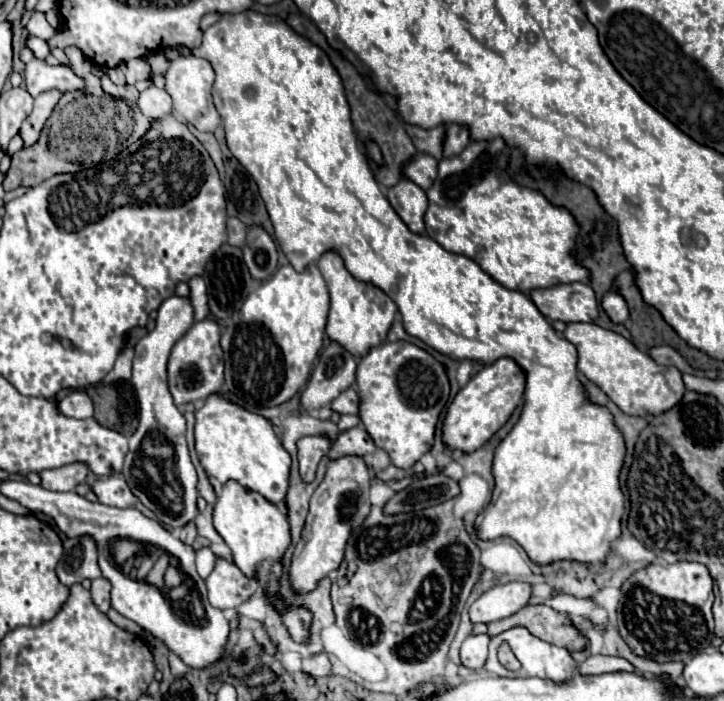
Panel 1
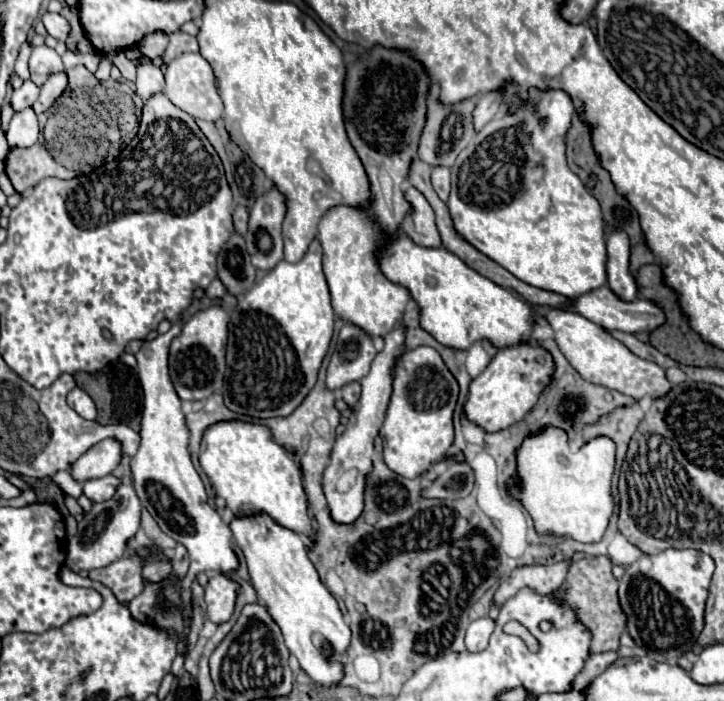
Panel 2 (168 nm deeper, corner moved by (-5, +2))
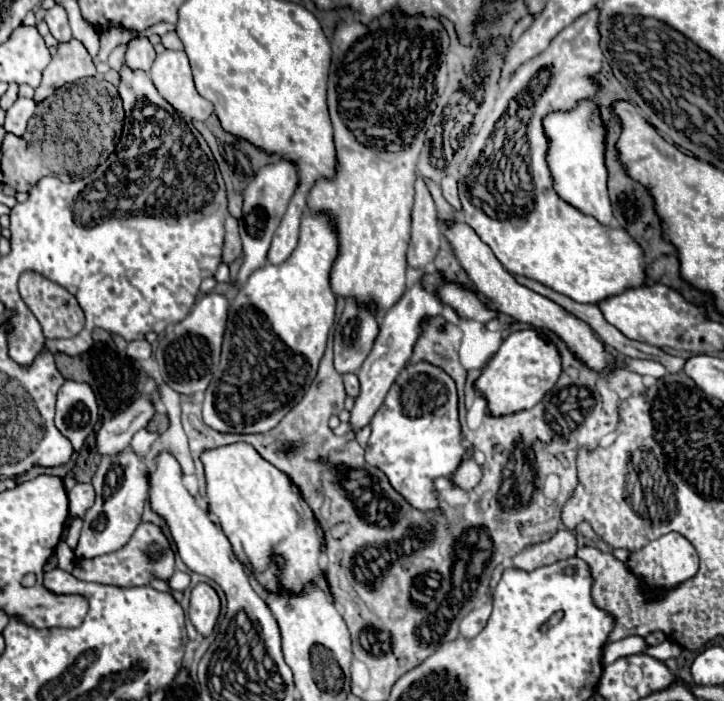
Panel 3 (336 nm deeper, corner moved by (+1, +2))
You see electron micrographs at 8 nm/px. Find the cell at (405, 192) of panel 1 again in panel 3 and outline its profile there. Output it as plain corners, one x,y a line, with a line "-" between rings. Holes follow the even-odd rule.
417,176
415,182
415,204
411,218
413,218
413,228
407,248
407,264
425,273
433,273
434,259
441,244
441,226
437,222
435,202
421,176

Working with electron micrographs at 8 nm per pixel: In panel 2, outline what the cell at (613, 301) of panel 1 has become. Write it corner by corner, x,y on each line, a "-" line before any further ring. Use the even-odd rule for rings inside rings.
625,232
607,238
607,282
621,300
633,302
637,298
637,284
629,274
629,238

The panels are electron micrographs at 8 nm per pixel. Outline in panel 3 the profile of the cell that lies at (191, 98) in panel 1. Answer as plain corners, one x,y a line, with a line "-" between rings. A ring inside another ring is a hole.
165,50
165,52
157,54
157,58
155,58
155,62
153,62
151,70
149,70
149,76
151,76
155,88
159,90
159,94
161,94
177,112
189,116
192,123
201,122
201,124
203,124
203,134
207,136
206,142
215,157
215,154
217,154
217,144
219,144
219,142
215,142
215,136
213,136
212,132
209,131
209,134
205,132
208,128
203,122
203,120
207,120
207,118
213,114
213,104
197,94
197,90
195,90
195,86
193,86
193,74
191,74
191,66
189,66
187,54
185,54
183,50

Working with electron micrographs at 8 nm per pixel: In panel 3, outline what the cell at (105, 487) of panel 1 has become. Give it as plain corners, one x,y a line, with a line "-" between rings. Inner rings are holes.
75,484
73,490
69,492
69,512
71,520
74,518
83,518
89,506
93,506
95,494
91,484

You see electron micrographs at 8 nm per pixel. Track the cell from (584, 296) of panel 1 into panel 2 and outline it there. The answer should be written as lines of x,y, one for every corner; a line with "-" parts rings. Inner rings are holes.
601,286
597,290
591,290
587,294
571,298
563,308
569,310
569,312
577,312
577,314
585,316
587,320
603,326
605,330
621,330
621,332
629,332
629,334
649,332
649,330
661,326
663,320
665,320
665,314
653,302
647,302
643,298
637,298
635,302
623,302
621,298
617,298
609,290
609,286

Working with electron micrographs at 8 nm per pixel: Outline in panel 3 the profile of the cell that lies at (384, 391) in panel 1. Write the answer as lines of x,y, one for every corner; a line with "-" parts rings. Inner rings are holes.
417,362
417,364
407,364
405,370
399,374
399,378
393,382
391,390
387,392
383,406
375,412
375,416
369,422
371,426
371,436
367,440
365,448
365,460
379,468
389,484
417,510
439,510
439,498
435,494
433,480
439,476
451,478
455,470
459,468
465,448
461,446
463,442
463,432
459,424
459,412
457,412
457,388
455,382
437,366
429,366
427,362

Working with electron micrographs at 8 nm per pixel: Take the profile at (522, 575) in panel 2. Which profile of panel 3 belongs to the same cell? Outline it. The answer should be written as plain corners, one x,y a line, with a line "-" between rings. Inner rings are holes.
557,530
547,542
537,542
523,548
513,558
513,566
521,570
535,570
537,566
545,566
549,562
575,556
575,552
577,552
575,534
569,530

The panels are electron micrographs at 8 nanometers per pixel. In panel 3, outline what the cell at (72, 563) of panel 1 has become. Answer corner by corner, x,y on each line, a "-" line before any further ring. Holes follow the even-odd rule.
121,450
113,456
99,456
97,472
91,480
95,488
95,504
83,518
83,530
79,546
75,550
77,558
95,558
125,546
139,524
143,506
149,498
149,472
151,470
145,464
143,456
133,450

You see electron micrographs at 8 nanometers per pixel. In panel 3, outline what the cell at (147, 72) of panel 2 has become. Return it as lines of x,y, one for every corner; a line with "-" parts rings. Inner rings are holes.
137,36
137,38
131,38
127,42
125,62
127,62
129,68
149,72
153,58
155,58
155,50
153,50
153,44
149,42
147,36

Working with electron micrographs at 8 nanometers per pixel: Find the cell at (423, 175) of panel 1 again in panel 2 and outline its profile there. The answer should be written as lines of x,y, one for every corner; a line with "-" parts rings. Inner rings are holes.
435,166
431,170
431,184
433,184
435,192
439,194
439,198
447,200
447,194
449,194
449,168

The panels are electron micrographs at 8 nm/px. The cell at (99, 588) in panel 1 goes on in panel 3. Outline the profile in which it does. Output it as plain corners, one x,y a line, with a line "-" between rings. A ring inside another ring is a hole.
141,522
123,548
119,548
117,552
111,552
111,554
91,558
91,560
81,558
75,562
75,568
71,574
79,580
127,588
127,586
149,584
153,578
169,580
173,576
173,572
175,572
175,554
171,550
167,536
163,534
163,530
159,526
155,526
151,522

